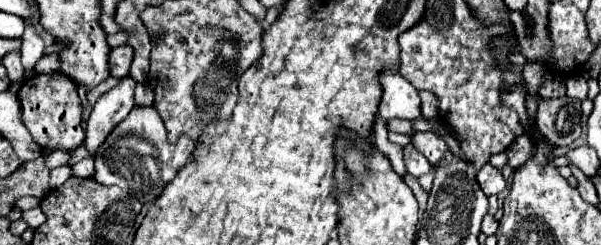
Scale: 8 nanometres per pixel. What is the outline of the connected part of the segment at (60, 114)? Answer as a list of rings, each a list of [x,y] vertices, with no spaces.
[[[49,73],[49,75],[33,75],[23,81],[23,87],[17,91],[23,111],[23,123],[29,129],[33,141],[43,147],[57,147],[57,149],[75,149],[85,139],[81,129],[81,99],[77,95],[75,83],[67,79],[63,73]]]

